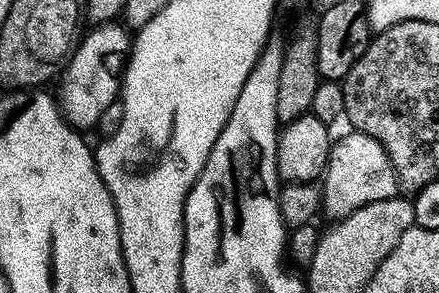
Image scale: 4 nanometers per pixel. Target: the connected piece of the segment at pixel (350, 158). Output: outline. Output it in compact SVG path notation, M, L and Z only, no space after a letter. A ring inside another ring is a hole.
M347 132L335 139L328 157L328 167L322 179L322 214L328 220L339 220L350 216L366 204L378 200L390 200L401 193L400 182L392 167L390 156L378 140L365 134Z

